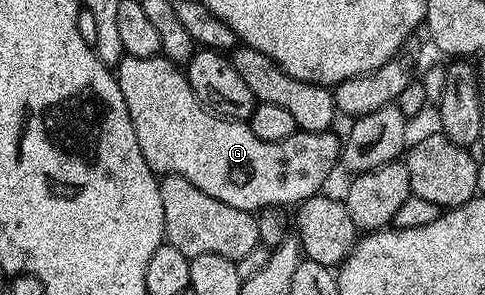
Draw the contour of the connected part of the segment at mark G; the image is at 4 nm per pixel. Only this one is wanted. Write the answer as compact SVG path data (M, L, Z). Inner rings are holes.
M124 56L119 59L118 63L120 63L120 67L115 67L114 70L116 80L120 84L120 91L128 105L128 111L130 112L132 123L138 136L138 144L142 148L142 152L146 156L150 168L160 176L167 176L169 174L182 176L186 180L190 180L190 184L194 184L199 190L206 192L206 196L214 196L218 200L230 204L230 208L242 208L243 210L256 212L265 210L267 206L295 207L297 204L305 202L307 198L317 197L323 191L320 189L323 188L324 181L331 176L332 169L338 166L338 163L341 161L342 138L339 133L336 135L336 132L297 132L281 142L271 142L265 138L254 136L251 125L247 121L225 118L205 106L201 102L200 97L196 95L194 88L189 84L187 73L177 63L163 56L157 56L155 58L130 58Z

